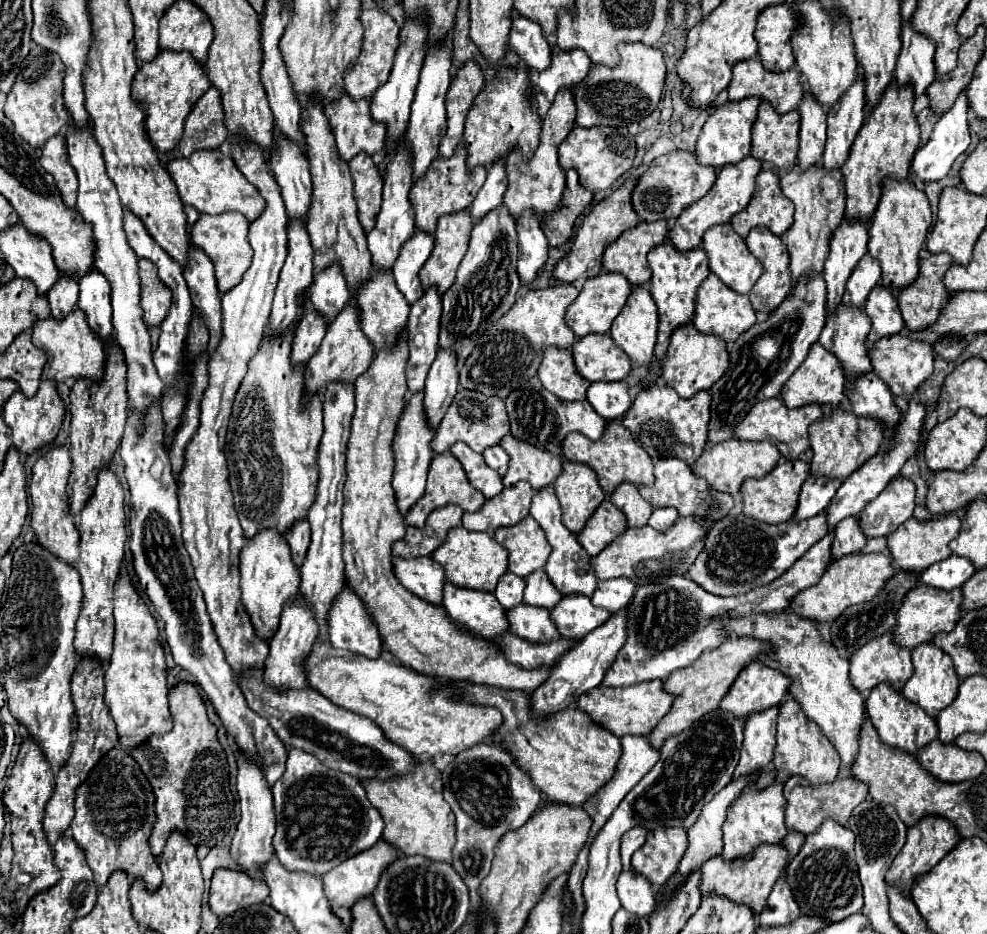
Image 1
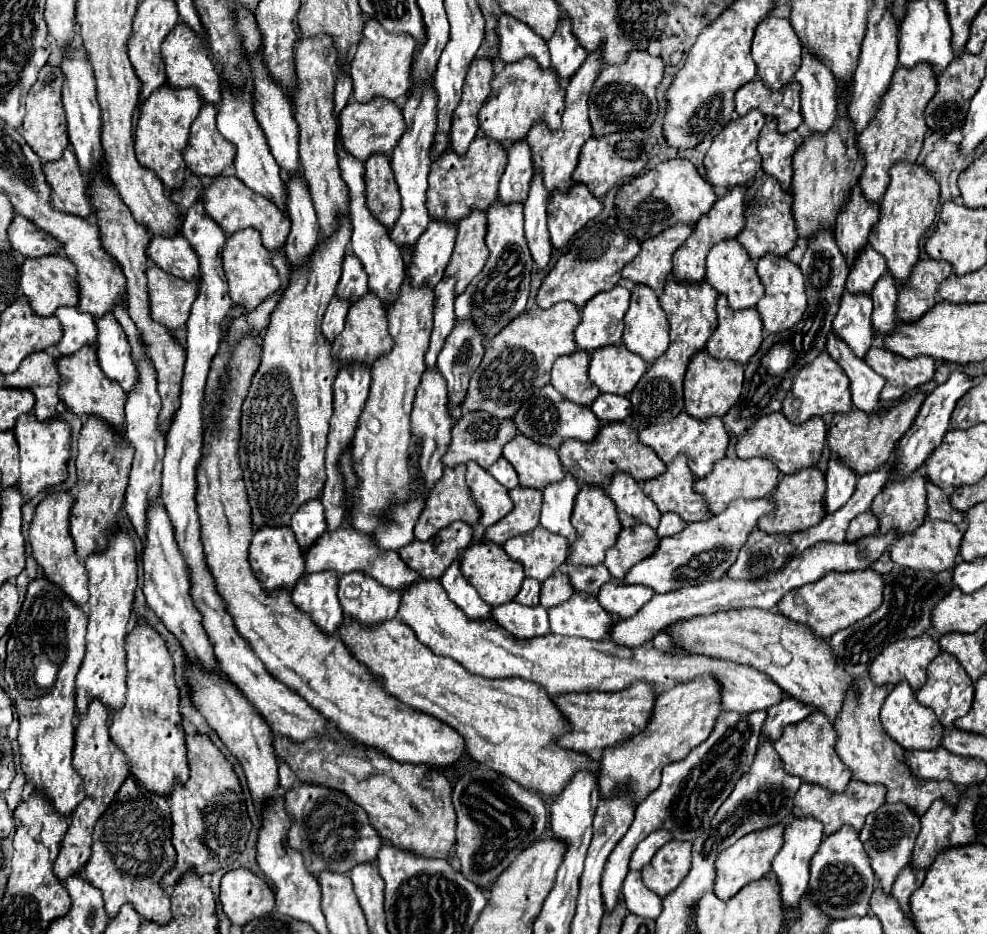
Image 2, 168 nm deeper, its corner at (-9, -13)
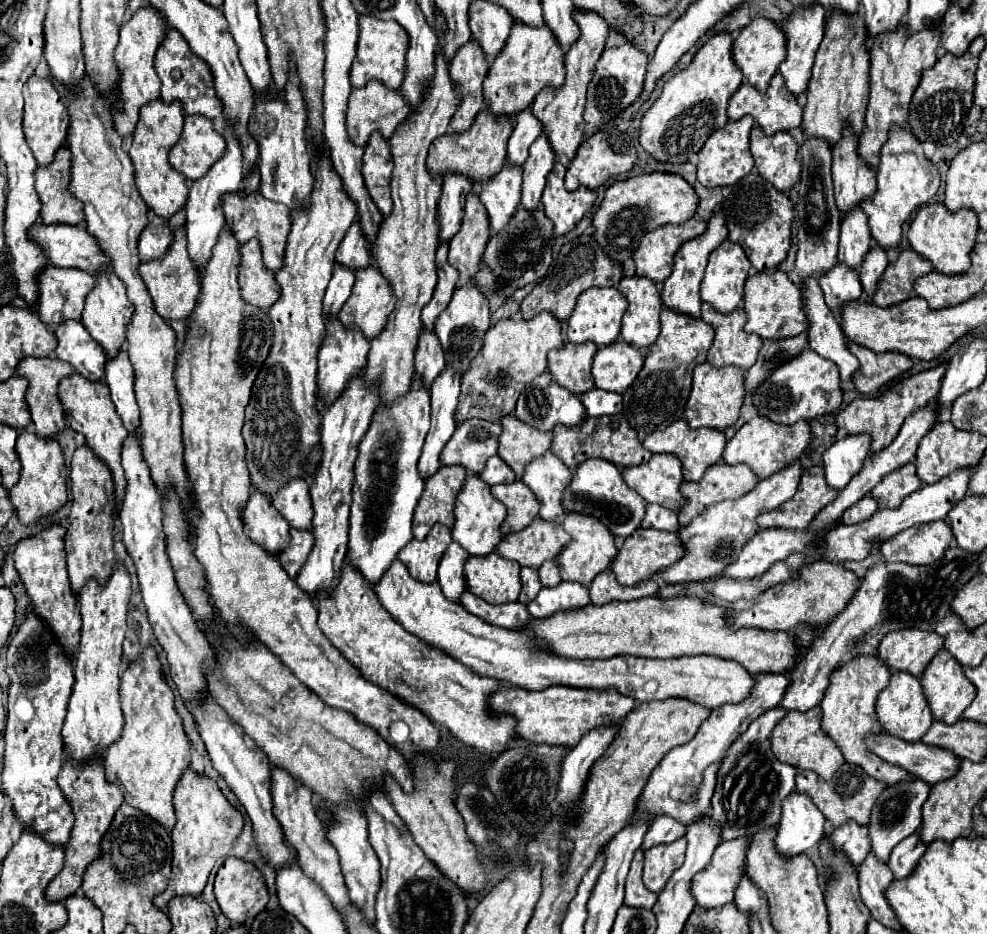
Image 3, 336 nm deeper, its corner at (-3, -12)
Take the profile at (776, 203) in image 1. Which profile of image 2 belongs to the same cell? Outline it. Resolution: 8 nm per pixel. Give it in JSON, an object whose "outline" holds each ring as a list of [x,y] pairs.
{"outline":[[[763,174],[747,186],[745,194],[745,228],[739,232],[737,240],[747,248],[753,262],[765,254],[785,256],[797,242],[795,218],[791,214],[791,194],[781,190],[779,182],[773,176]]]}

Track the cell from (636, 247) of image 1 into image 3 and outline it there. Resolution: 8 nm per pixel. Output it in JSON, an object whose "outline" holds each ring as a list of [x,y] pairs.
{"outline":[[[693,217],[687,223],[665,225],[647,233],[633,253],[635,275],[647,277],[651,281],[665,281],[673,269],[673,255],[677,253],[677,249],[685,241],[701,235],[705,227],[705,221]]]}

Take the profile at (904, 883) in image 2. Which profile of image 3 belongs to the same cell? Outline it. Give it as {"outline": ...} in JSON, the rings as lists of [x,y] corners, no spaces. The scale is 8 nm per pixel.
{"outline":[[[913,833],[913,837],[907,837],[905,841],[901,841],[901,845],[897,845],[887,861],[889,869],[893,871],[895,879],[905,879],[913,873],[913,869],[917,867],[921,855],[925,853],[925,843],[919,841],[919,833]]]}

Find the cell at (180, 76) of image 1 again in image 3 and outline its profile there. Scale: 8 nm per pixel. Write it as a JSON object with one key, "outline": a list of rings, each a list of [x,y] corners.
{"outline":[[[161,99],[149,101],[141,109],[141,117],[135,127],[133,145],[129,151],[133,167],[135,167],[135,185],[141,197],[157,215],[165,219],[175,215],[185,205],[185,197],[189,193],[185,187],[185,177],[179,171],[175,171],[167,161],[169,151],[177,143],[181,131],[183,131],[183,109],[179,101],[173,101],[169,105],[163,103]]]}

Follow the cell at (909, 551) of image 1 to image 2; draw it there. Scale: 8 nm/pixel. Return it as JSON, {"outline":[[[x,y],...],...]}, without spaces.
{"outline":[[[925,520],[923,526],[919,526],[919,530],[915,530],[915,534],[903,534],[903,538],[899,538],[891,546],[891,550],[889,550],[891,560],[899,566],[913,568],[913,570],[931,570],[931,572],[951,570],[955,566],[961,538],[963,538],[963,534],[959,532],[959,528],[955,524]]]}

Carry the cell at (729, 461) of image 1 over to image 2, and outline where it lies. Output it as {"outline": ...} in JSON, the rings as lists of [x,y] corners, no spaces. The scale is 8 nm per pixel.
{"outline":[[[723,458],[719,462],[715,462],[709,476],[695,480],[693,486],[695,486],[695,492],[703,494],[705,502],[707,502],[707,510],[711,510],[711,514],[719,514],[727,508],[727,502],[731,502],[739,496],[747,498],[747,500],[769,496],[777,484],[779,484],[779,470],[775,470],[775,464],[771,464],[763,458],[751,458],[751,460]]]}

